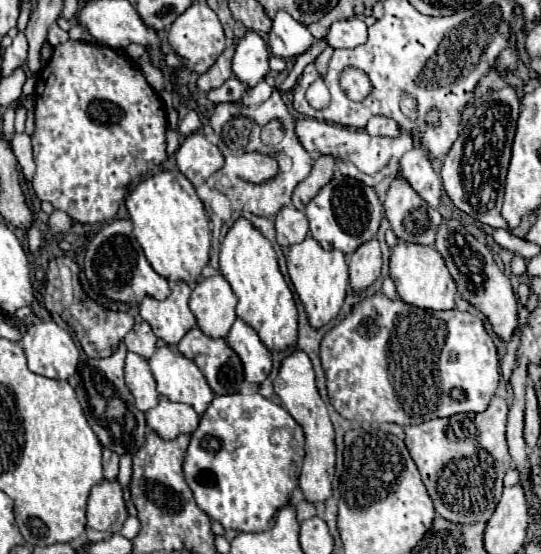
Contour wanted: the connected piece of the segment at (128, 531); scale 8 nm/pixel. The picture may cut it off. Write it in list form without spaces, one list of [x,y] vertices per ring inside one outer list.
[[[127,518],[127,520],[123,522],[121,534],[123,534],[125,538],[135,538],[135,536],[137,536],[137,532],[139,532],[139,528],[141,528],[141,524],[139,524],[139,520],[137,520],[137,518]]]

